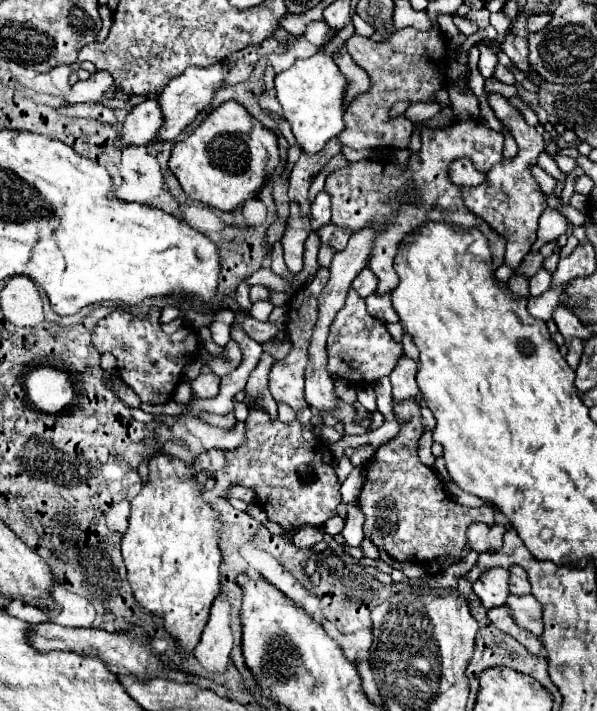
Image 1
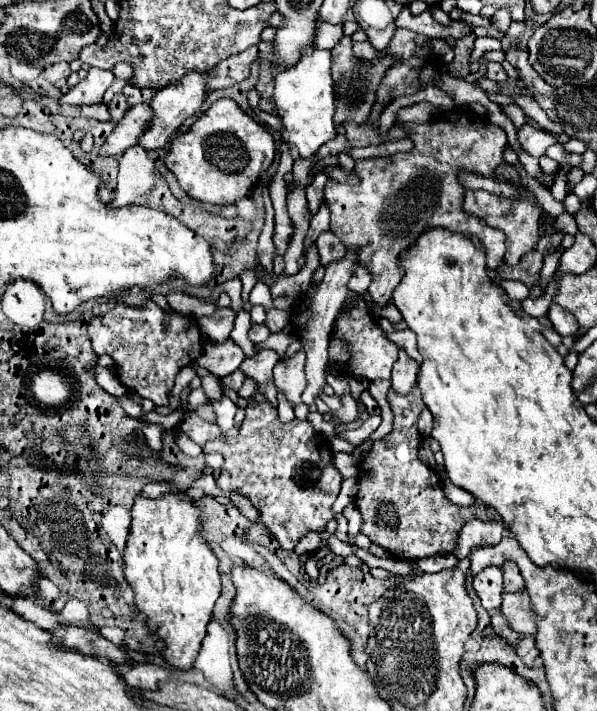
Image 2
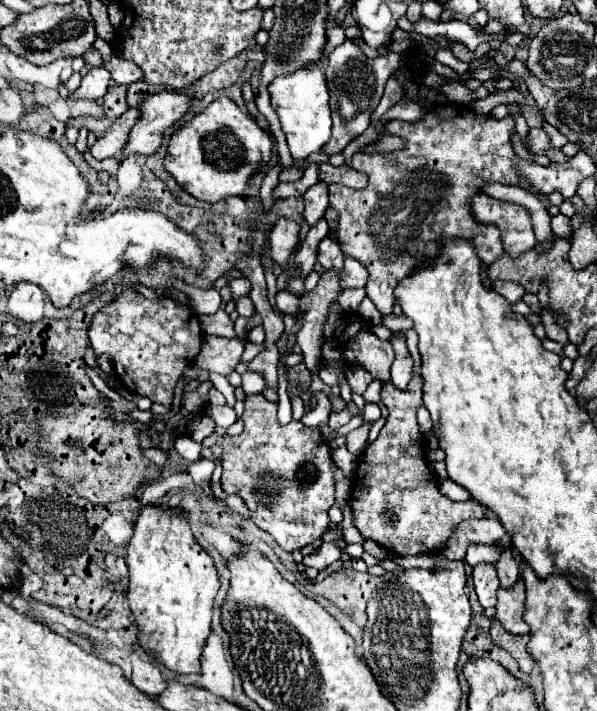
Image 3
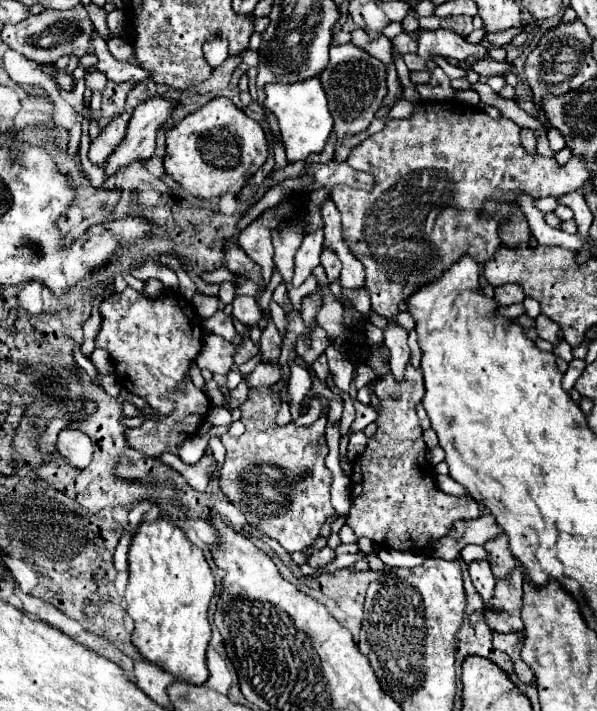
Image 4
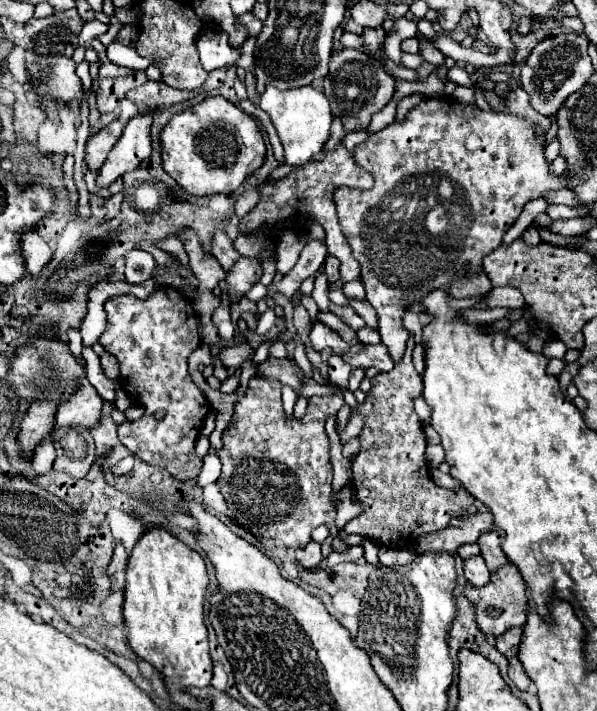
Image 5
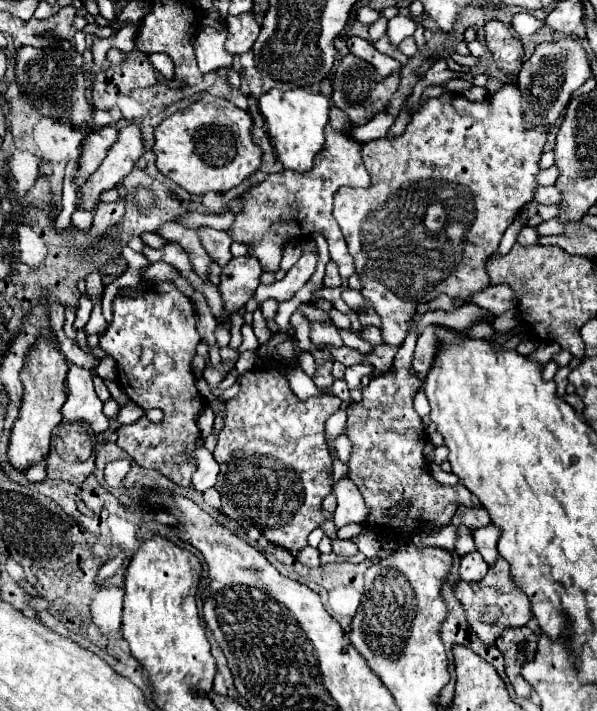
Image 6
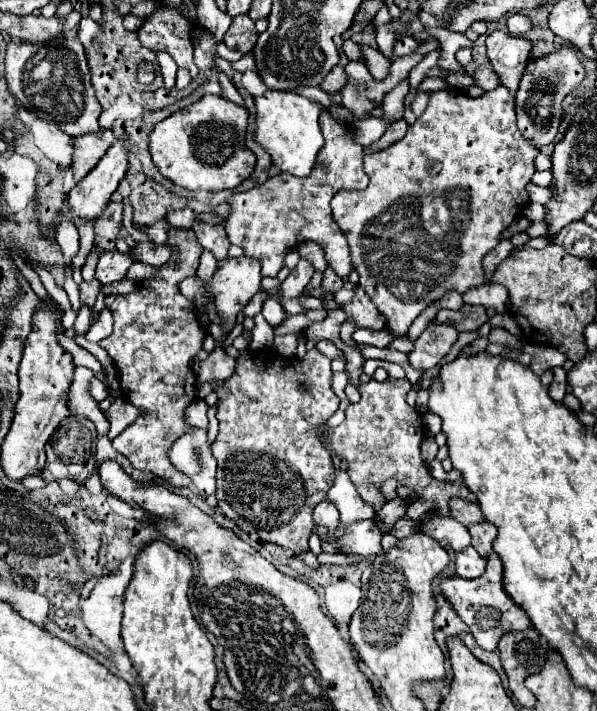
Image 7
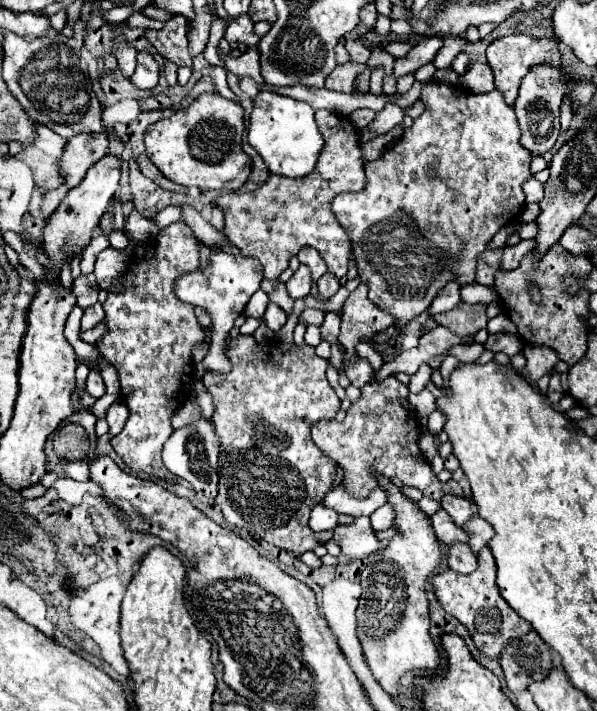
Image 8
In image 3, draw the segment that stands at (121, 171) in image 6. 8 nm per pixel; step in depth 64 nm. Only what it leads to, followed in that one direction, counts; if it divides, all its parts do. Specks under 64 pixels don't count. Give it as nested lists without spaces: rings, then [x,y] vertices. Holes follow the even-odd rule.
[[[166,90],[148,96],[140,104],[140,120],[132,126],[130,138],[116,160],[122,162],[124,156],[132,154],[154,154],[160,148],[164,130],[174,126],[186,114],[190,100],[192,98],[186,94],[174,94]]]

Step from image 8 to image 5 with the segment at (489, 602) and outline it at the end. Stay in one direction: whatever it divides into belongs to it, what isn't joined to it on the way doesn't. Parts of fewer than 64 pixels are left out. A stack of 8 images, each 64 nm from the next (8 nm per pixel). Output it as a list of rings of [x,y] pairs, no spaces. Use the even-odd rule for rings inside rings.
[[[504,564],[496,572],[492,572],[492,580],[488,582],[488,586],[476,588],[476,586],[468,584],[468,586],[464,586],[462,594],[468,600],[472,600],[474,608],[476,608],[476,624],[478,624],[480,632],[486,634],[486,638],[496,638],[496,636],[504,634],[508,628],[526,624],[526,610],[528,610],[530,598],[528,598],[528,590],[526,590],[522,576],[518,574],[516,568],[512,568],[512,564]]]

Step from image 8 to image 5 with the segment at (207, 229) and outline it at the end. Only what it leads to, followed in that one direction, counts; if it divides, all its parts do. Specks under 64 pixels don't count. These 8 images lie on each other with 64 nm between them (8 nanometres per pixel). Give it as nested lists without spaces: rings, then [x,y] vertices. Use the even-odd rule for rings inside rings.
[[[224,230],[216,232],[216,236],[212,236],[212,256],[220,262],[222,268],[230,270],[234,266],[234,262],[240,258],[240,254],[234,250],[232,240],[226,236]]]

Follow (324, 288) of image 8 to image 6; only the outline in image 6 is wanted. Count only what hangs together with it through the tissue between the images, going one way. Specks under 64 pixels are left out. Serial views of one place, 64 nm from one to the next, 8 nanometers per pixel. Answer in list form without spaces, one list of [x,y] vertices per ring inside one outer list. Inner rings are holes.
[[[334,262],[326,264],[326,276],[324,276],[324,286],[342,286],[342,278],[338,274],[338,266]]]

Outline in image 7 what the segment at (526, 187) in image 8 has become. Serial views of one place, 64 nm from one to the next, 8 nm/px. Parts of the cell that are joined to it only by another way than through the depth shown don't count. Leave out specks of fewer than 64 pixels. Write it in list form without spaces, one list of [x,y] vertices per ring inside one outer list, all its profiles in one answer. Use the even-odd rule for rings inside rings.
[[[528,184],[528,196],[530,196],[530,202],[538,202],[538,204],[544,204],[546,200],[550,200],[552,192],[550,188],[542,188],[542,186],[536,186],[536,184]]]

